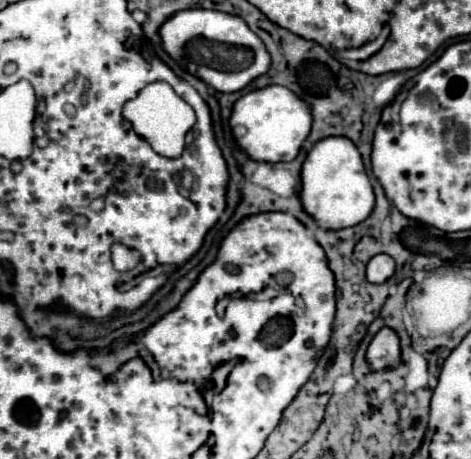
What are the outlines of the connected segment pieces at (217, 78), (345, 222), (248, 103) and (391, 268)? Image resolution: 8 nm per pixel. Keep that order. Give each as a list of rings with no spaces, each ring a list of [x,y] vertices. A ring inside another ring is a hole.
[[[187,9],[171,15],[159,27],[159,37],[163,51],[173,61],[221,93],[243,89],[255,77],[267,73],[271,63],[263,41],[247,27],[241,17],[213,9]]]
[[[325,137],[317,141],[301,167],[299,197],[305,213],[323,229],[347,229],[367,219],[373,211],[375,195],[357,147],[345,137]]]
[[[267,85],[239,97],[231,109],[229,123],[237,145],[253,161],[285,163],[293,161],[311,131],[311,111],[305,101],[295,97],[287,87]]]
[[[381,253],[369,261],[365,273],[369,283],[385,283],[395,273],[395,261],[389,255]]]

